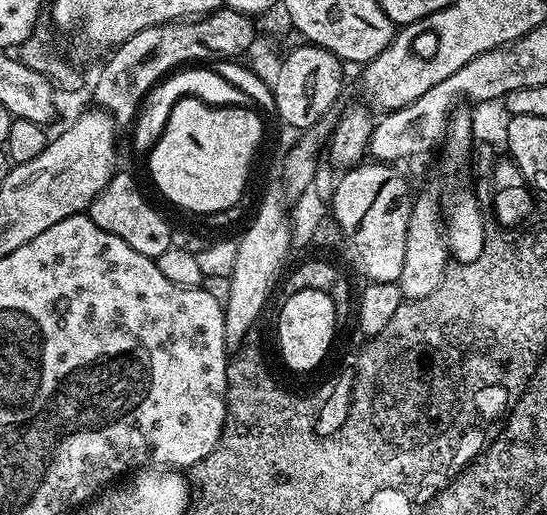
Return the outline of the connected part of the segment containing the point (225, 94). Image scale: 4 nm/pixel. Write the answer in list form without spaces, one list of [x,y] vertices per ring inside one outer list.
[[[196,65],[177,70],[157,83],[145,95],[145,99],[141,103],[141,108],[137,112],[137,117],[132,127],[134,129],[132,143],[138,152],[142,153],[142,155],[151,152],[153,145],[157,143],[164,132],[165,123],[169,119],[170,109],[180,99],[187,97],[196,98],[213,107],[253,106],[253,102],[248,95],[244,95],[240,89],[234,87],[224,77],[220,77],[212,67]]]

